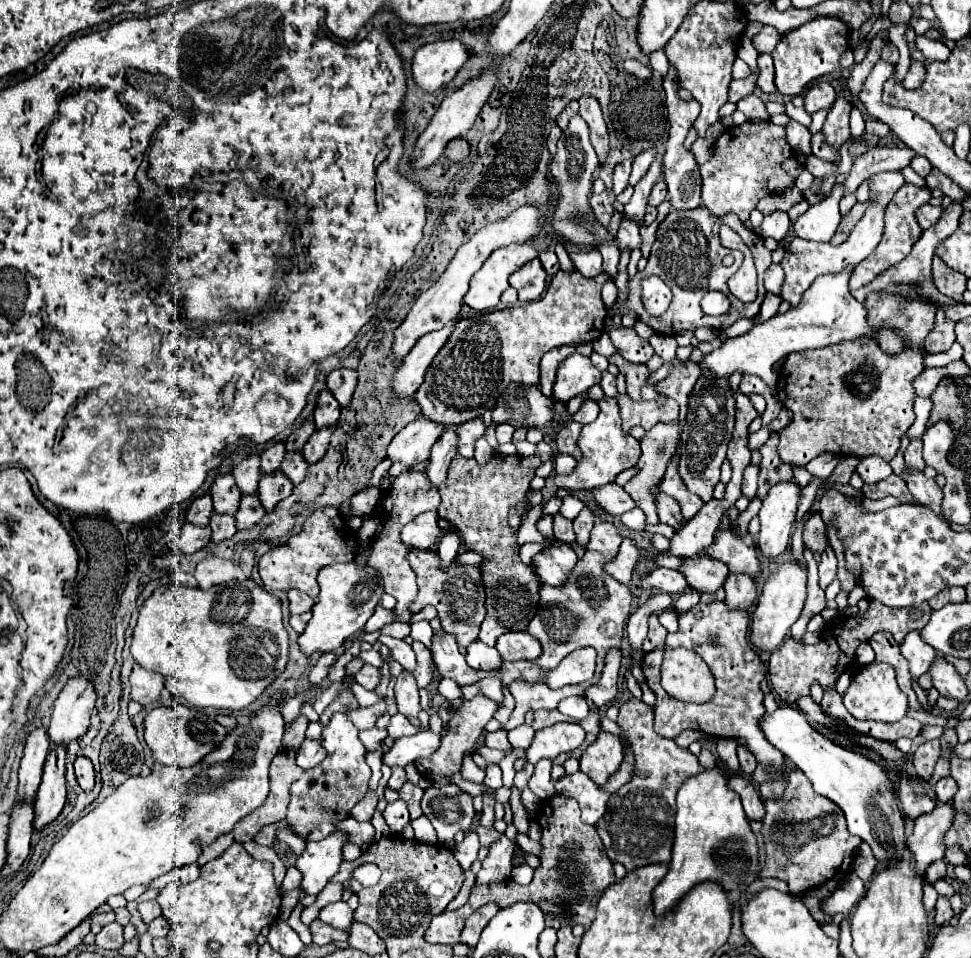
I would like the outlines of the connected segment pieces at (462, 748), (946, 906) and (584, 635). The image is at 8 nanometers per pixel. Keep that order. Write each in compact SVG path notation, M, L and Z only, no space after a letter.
M476 696L472 700L466 700L454 718L450 718L450 730L446 732L446 736L442 738L442 744L440 748L428 756L428 758L418 758L414 764L416 768L420 770L420 774L428 780L436 780L436 778L442 778L442 776L452 776L452 774L458 774L460 772L460 764L462 764L462 758L466 752L472 752L474 746L478 744L482 732L484 732L484 726L488 720L492 720L492 714L496 712L498 704L484 698L484 696Z
M938 896L938 904L936 904L936 924L950 922L952 918L954 918L954 910L950 906L950 900L946 896Z
M596 518L590 532L590 542L586 546L586 554L582 560L578 560L576 568L568 576L566 586L562 590L556 590L552 586L540 588L540 610L528 624L528 634L538 638L542 644L542 656L536 660L540 668L552 670L572 650L592 646L598 652L596 676L600 676L606 654L612 648L620 646L626 620L632 614L632 596L628 586L620 584L604 570L604 564L618 554L620 542L622 536L618 526Z

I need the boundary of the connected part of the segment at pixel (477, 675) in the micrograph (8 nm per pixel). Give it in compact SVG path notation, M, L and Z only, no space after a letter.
M444 634L440 638L434 636L432 638L432 654L434 654L434 662L436 662L440 676L454 680L458 686L464 686L464 682L478 682L488 676L482 670L472 670L466 664L452 634Z

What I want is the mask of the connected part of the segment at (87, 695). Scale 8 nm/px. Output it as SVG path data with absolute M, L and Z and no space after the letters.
M84 676L70 678L70 682L58 694L58 700L54 704L52 722L48 728L50 746L66 748L72 740L80 740L90 728L94 702L94 686Z

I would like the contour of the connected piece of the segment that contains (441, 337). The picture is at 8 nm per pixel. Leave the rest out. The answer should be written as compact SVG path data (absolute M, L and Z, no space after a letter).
M452 322L452 324L444 326L444 330L426 334L424 338L420 338L420 342L416 342L416 346L412 348L412 354L408 354L408 358L404 358L404 362L400 364L400 368L394 374L394 390L400 396L412 396L420 388L420 384L424 382L426 370L430 368L436 354L442 350L444 342L448 342L454 328L456 326Z

